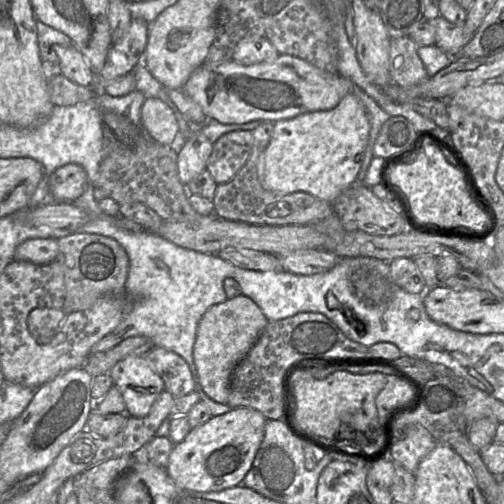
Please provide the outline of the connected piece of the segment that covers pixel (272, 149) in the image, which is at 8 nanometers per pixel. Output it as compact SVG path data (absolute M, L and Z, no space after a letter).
M349 93L332 110L300 114L273 124L269 144L258 161L262 187L276 194L305 192L333 203L355 184L365 156L370 122L364 106Z

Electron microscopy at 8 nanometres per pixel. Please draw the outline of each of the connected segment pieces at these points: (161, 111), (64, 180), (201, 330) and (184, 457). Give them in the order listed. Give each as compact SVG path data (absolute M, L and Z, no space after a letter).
M146 98L140 112L140 127L162 145L173 142L179 126L171 107L159 98Z
M74 163L57 168L49 177L49 191L55 201L72 203L79 198L89 180L85 170Z
M241 294L210 307L199 321L193 348L193 361L204 393L227 404L229 384L236 365L248 354L268 323L259 306Z
M247 407L212 416L174 445L166 472L177 486L197 492L216 492L240 485L264 438L266 421L261 412Z

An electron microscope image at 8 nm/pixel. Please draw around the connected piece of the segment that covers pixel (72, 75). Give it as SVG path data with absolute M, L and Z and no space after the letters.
M55 45L54 50L59 58L58 72L78 85L89 87L94 73L80 50L74 45Z

